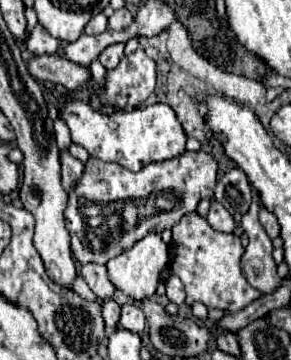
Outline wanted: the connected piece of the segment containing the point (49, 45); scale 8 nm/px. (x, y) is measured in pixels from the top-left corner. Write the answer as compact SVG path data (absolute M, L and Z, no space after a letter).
M37 24L37 26L33 28L31 38L27 40L25 46L27 46L27 50L29 50L31 54L41 56L41 54L57 54L57 50L59 50L61 44L63 44L61 40L53 38L41 24Z

